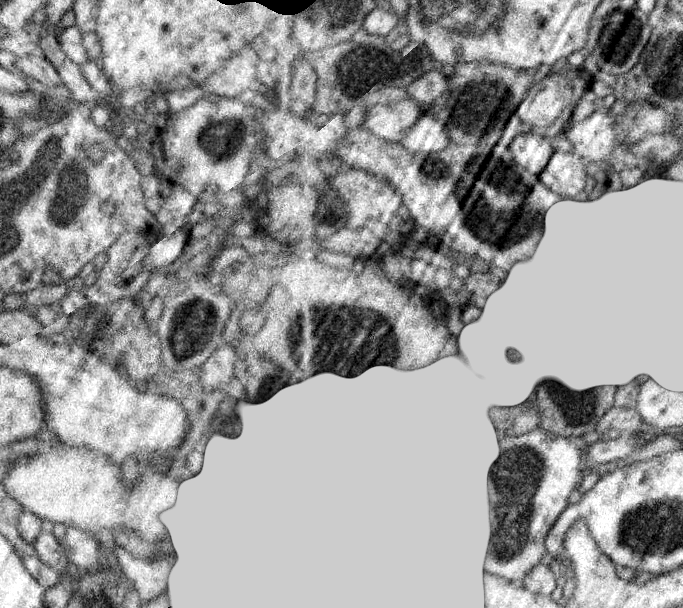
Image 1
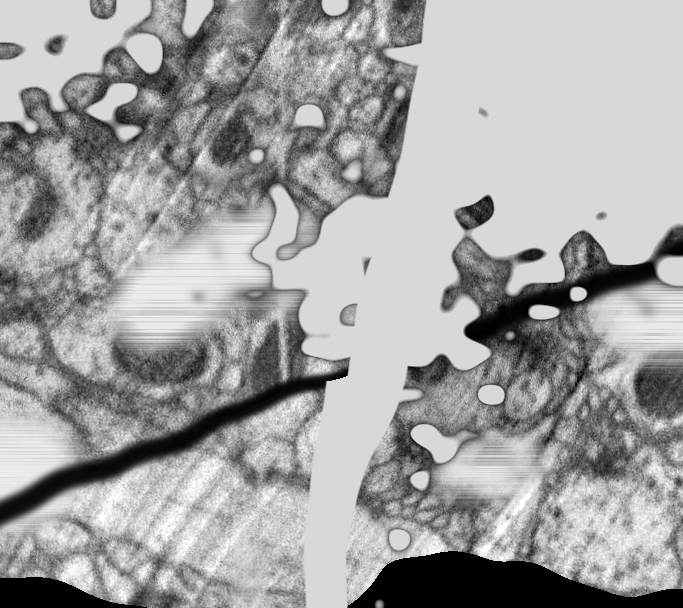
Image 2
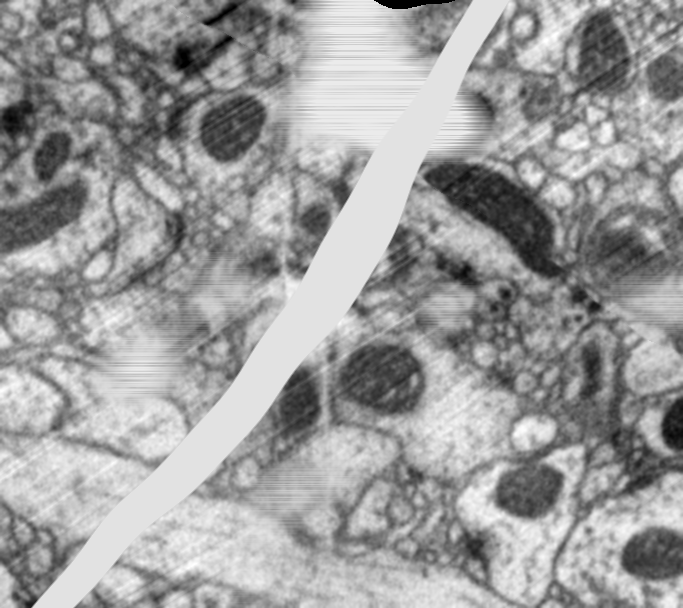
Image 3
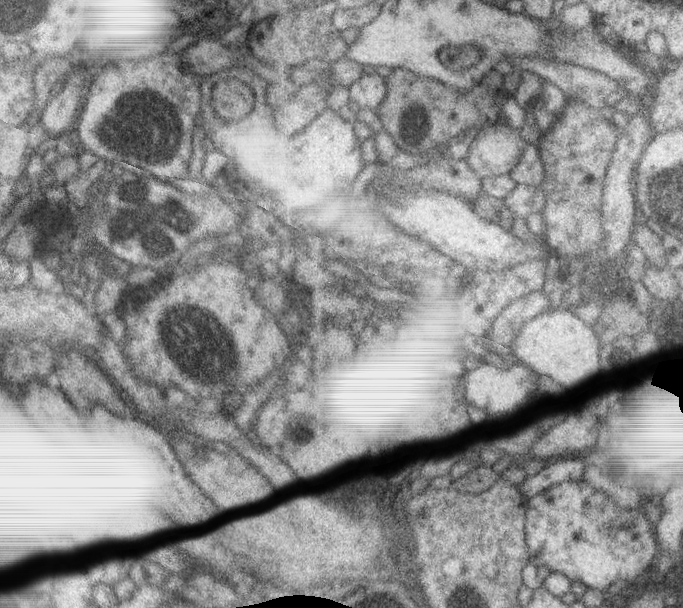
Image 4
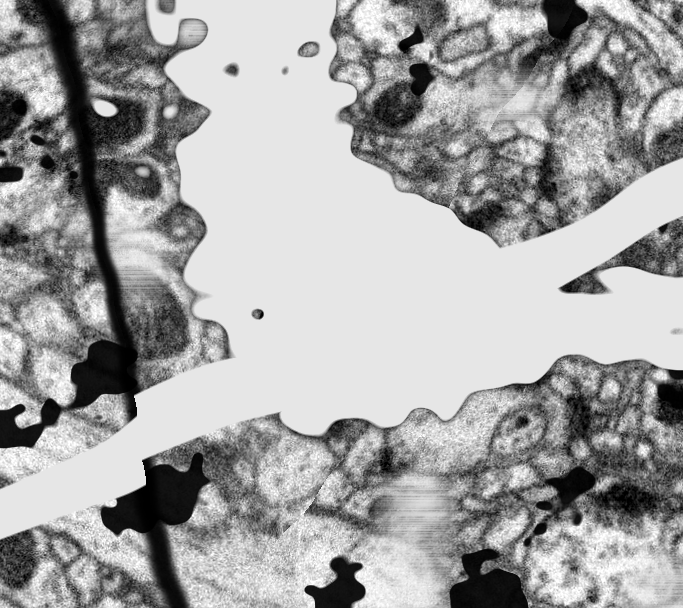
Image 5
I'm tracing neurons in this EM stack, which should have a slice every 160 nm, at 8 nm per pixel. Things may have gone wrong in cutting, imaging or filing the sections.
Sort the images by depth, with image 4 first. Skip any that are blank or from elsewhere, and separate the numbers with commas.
4, 5, 2, 3, 1

